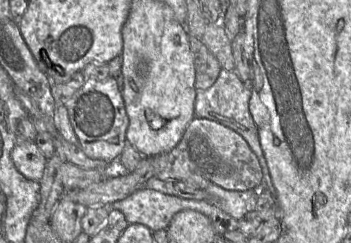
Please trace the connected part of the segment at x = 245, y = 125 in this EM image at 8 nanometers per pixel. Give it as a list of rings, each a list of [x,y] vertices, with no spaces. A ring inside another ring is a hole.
[[[221,68],[218,78],[211,87],[205,90],[196,90],[194,114],[196,117],[209,119],[229,127],[244,138],[257,156],[262,169],[263,178],[259,187],[266,187],[276,200],[276,190],[259,142],[258,130],[249,111],[250,96],[250,88],[234,70],[229,71]]]

